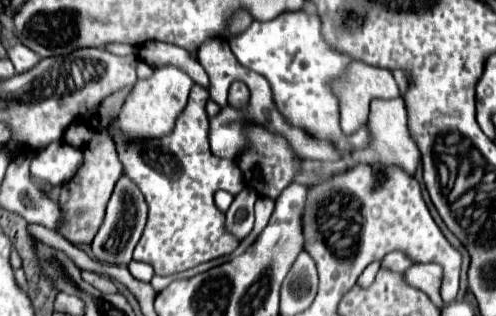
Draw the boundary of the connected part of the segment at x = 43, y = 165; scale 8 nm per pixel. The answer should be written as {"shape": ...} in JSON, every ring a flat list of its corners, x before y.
{"shape":[[59,139,47,145,47,149,33,159,31,175,33,179,49,183,51,187,61,187,73,177,73,173,77,173,79,165,83,165,83,149,71,147]]}

